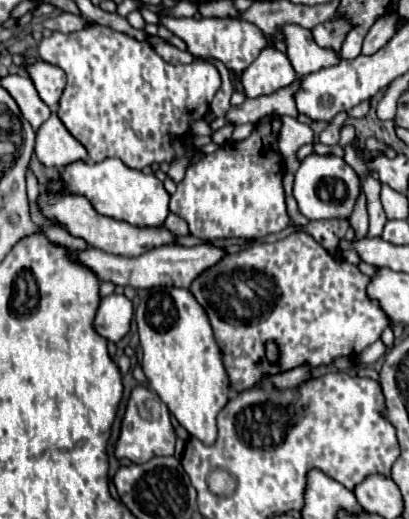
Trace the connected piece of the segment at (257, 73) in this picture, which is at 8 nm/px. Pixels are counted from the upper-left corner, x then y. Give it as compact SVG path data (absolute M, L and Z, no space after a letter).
M267 44L261 50L261 54L241 74L245 96L249 98L271 94L291 84L295 78L297 74L293 72L289 58L271 44Z

